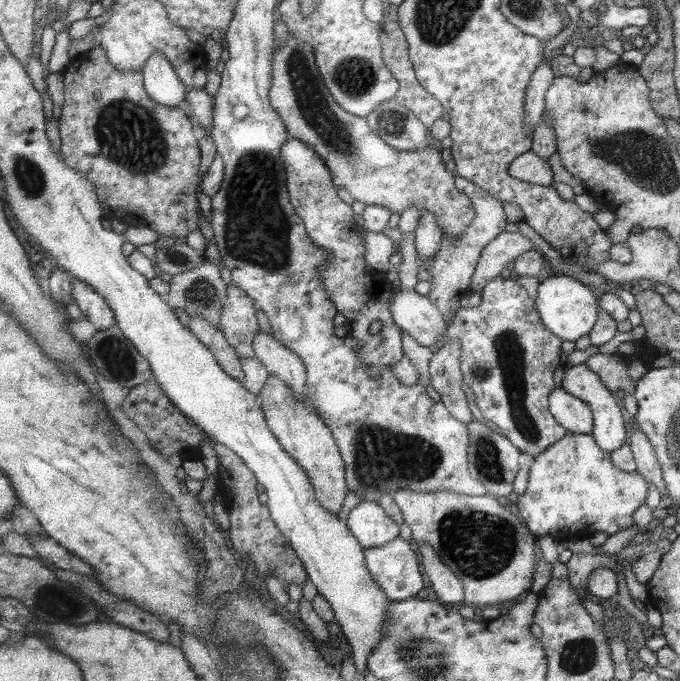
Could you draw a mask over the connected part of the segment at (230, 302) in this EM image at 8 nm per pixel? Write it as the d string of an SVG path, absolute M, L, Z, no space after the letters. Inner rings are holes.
M234 283L228 285L226 301L222 306L219 330L227 341L235 348L238 358L251 358L255 348L252 346L253 337L259 331L255 319L254 302Z

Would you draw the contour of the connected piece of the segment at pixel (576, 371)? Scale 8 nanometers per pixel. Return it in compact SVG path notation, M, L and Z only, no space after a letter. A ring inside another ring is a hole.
M584 363L571 365L562 374L560 387L587 404L589 411L592 412L592 437L595 439L598 447L605 451L613 452L613 450L617 450L623 445L625 426L623 426L621 410L615 404L613 396L609 394L609 389L605 390L606 386L600 381L600 377L594 371L589 370Z

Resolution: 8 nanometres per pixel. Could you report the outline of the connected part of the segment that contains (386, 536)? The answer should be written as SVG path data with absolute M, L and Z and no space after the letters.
M360 501L349 511L345 522L364 548L383 546L399 534L397 523L385 515L377 502Z

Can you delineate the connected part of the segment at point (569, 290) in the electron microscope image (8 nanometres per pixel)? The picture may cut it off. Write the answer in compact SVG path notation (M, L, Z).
M549 276L538 282L534 303L541 324L562 341L574 342L581 335L591 332L596 322L598 312L591 290L569 276Z

